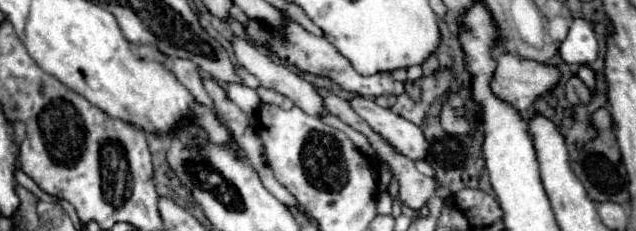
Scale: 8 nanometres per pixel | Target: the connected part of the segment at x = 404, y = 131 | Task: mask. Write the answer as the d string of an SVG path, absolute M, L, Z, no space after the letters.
M353 97L349 103L353 111L363 117L369 127L379 133L387 143L391 143L391 147L395 147L401 155L413 161L425 159L429 143L425 141L423 131L417 125L395 115L391 109L379 107L369 97Z

